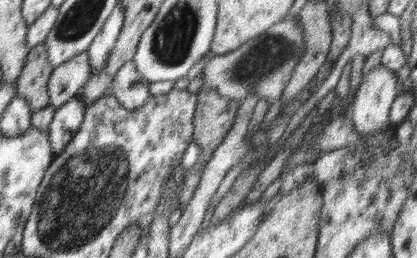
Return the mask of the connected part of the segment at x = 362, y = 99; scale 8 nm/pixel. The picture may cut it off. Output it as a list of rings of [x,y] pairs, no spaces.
[[[381,66],[362,78],[349,111],[356,132],[363,135],[383,133],[390,124],[389,112],[399,96],[396,90],[397,74]]]

